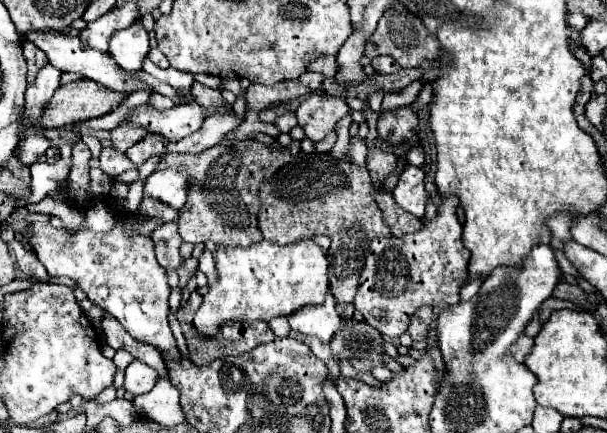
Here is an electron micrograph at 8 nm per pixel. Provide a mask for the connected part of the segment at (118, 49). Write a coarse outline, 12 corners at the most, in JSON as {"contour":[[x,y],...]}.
{"contour":[[141,21],[109,41],[109,55],[127,71],[139,71],[149,53]]}

